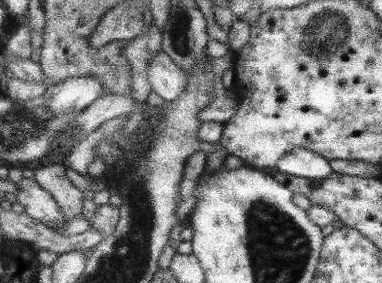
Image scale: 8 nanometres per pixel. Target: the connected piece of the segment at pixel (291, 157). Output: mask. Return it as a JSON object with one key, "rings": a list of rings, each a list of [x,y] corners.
{"rings":[[[303,146],[291,148],[279,161],[278,169],[284,174],[325,181],[335,172],[330,159]]]}

